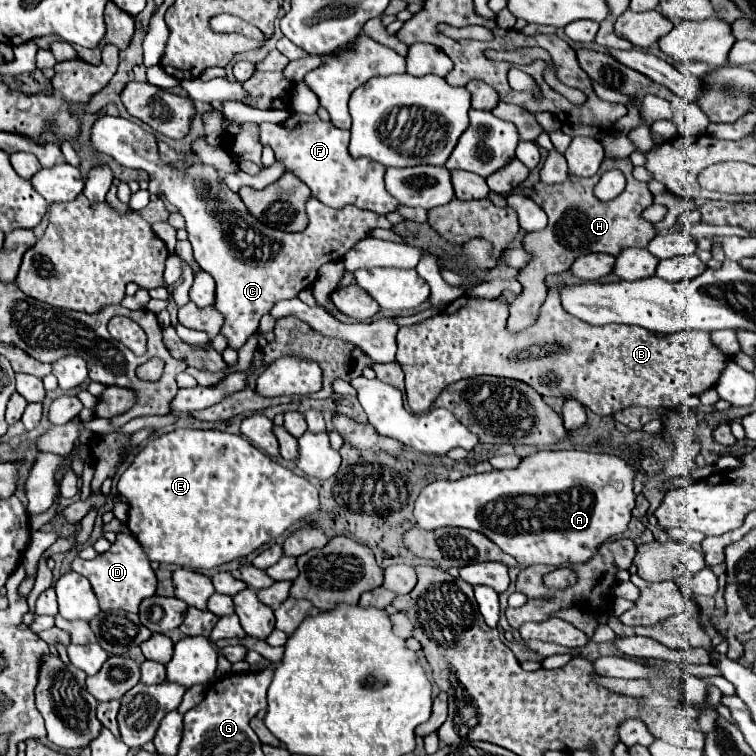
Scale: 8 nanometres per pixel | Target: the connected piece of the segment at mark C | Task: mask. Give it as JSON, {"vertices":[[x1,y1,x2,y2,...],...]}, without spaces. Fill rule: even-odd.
{"vertices":[[101,116,91,130,91,140,99,152,113,156,119,164,133,170,143,170,149,176,149,193,163,196,181,212,181,216,185,218,185,230,189,234,189,242,193,246,193,256,197,264,205,272,209,272,217,282,215,308,225,316,221,334,227,336,229,346,235,350,239,350,247,342,247,338,255,334,261,316,267,314,275,302,283,298,295,298,301,290,309,288,315,282,317,272,323,264,343,260,343,256,357,242,369,238,375,228,393,228,393,224,385,216,379,216,375,212,365,212,353,206,335,210,321,204,317,198,309,198,309,226,303,232,269,232,269,236,281,236,281,252,277,252,277,256,273,256,269,264,237,260,237,256,229,252,229,242,224,239,218,217,234,210,256,233,265,227,265,224,249,213,238,193,234,193,223,184,223,176,216,169,205,164,193,164,185,172,181,172,177,166,165,164,159,158,155,134,125,118],[220,205,224,205,225,208,222,213,217,209]]}

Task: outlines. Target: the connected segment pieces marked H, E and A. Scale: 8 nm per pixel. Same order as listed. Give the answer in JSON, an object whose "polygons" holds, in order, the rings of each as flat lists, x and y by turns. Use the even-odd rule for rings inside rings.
{"polygons":[[[605,158,601,168,591,178,581,178,575,174,569,174,565,182,561,184,545,184,537,182,533,186,533,194,529,196,535,204,539,204,545,214,549,216,549,224,539,232,527,232,523,238,525,252,531,254,531,260,525,268,519,270,517,280,523,286,523,292,515,298,513,304,509,304,511,316,507,320,507,328,517,332,533,324,537,318,537,312,545,300,545,276,547,272,559,272,569,270,569,266,583,254,589,252,603,252,611,256,619,256,625,248,647,248,647,244,657,236,657,230,651,222,643,218,643,210,653,204,653,194,645,182,637,182,631,174,633,164,629,158],[617,168,625,174,627,186,625,192,609,202,601,202,593,196,593,188,599,182,601,174]],[[173,430,169,434,163,434,155,440,151,440,133,460,131,468,127,468,121,478,119,478,119,494,125,496,129,500,129,530,133,532,133,536,139,540,139,544,143,546,143,550,147,552,149,560,155,562,167,562,167,564,177,564,183,568,191,568,191,570,203,570,203,568,215,568,221,566,225,562,231,562,235,558,247,556,253,550,257,550,259,546,271,542,273,538,281,536,291,524,295,524,297,520,305,518,305,516,319,516,319,496,317,496,317,488,313,484,309,484,307,478,303,476,291,476,291,470,283,468,281,464,273,462,267,454,263,454,261,450,257,450,249,440,245,440,243,436,235,436,235,434,227,434,227,432,219,432,219,430]],[[545,450,523,458,519,468,515,470,493,470,489,474,465,476,455,482,431,482,421,490,413,512,417,524,423,530,437,530,443,526,477,530,493,540,505,554,513,556,521,566,565,566,591,560,603,542,607,542,611,536,625,532,633,508,633,468,619,456,589,454,581,450]]]}

